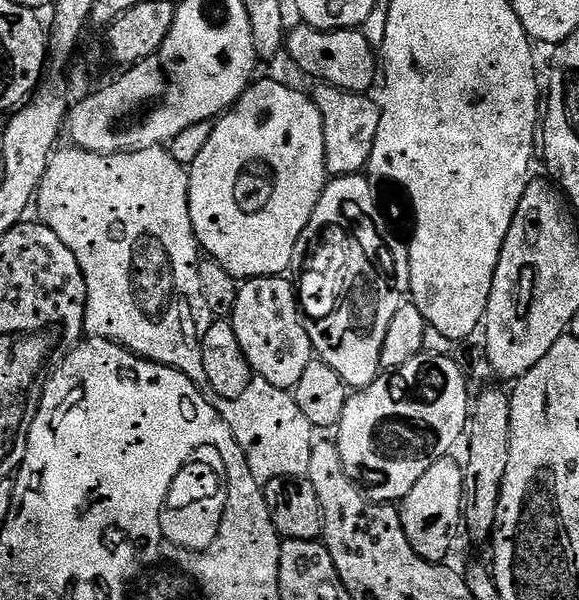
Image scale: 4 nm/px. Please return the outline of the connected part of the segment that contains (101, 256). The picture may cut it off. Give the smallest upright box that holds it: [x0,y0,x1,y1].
[35,144,215,384]

